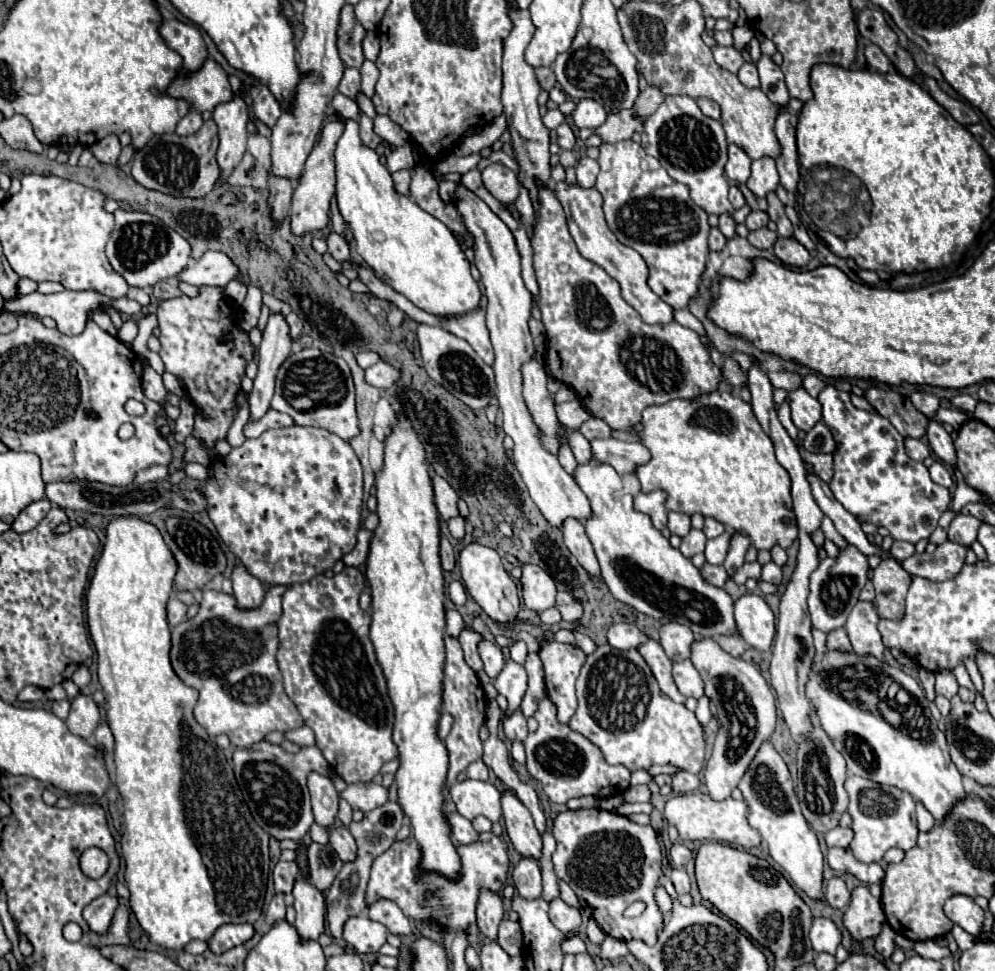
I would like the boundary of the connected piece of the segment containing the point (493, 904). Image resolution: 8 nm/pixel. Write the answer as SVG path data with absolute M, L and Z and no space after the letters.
M481 892L477 904L477 926L479 932L485 934L489 940L497 940L497 926L503 918L501 898L493 892Z

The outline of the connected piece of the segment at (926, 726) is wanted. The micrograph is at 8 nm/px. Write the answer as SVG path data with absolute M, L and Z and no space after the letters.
M827 652L823 658L815 660L809 682L807 682L807 696L825 728L829 738L835 740L835 748L843 752L847 760L849 774L869 778L881 786L895 786L901 790L907 790L915 802L923 804L937 822L941 822L961 800L965 800L969 794L965 792L961 784L961 772L949 758L945 734L937 728L935 718L929 712L929 702L925 698L923 688L919 682L905 674L901 668L891 668L889 664L883 664L883 672L889 672L889 676L907 692L911 692L919 704L923 706L923 714L919 718L907 718L905 728L895 728L887 720L883 720L881 714L873 714L867 710L861 710L859 706L847 702L829 686L829 674L835 668L847 668L855 664L881 664L873 658L861 658L857 654L847 652Z

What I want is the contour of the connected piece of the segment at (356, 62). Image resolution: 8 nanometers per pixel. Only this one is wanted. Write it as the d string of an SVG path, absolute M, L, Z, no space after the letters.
M345 4L341 10L341 22L337 28L337 46L339 46L339 56L345 62L345 66L361 68L363 64L363 50L361 50L361 40L365 36L365 28L355 20L353 6Z

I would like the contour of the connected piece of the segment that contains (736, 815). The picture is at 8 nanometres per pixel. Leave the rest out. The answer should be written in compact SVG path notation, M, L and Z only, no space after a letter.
M693 792L693 794L677 794L667 800L665 818L679 830L681 840L707 840L707 842L727 842L731 846L755 848L759 846L759 834L747 822L749 806L745 800L725 798L713 800L709 794Z

